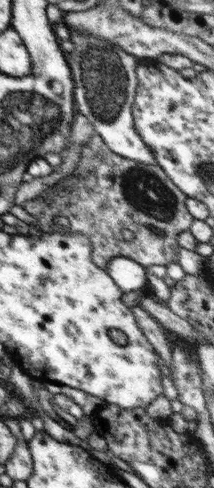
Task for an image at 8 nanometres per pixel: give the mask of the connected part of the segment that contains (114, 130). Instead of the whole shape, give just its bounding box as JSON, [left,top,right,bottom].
[66,31,157,166]

